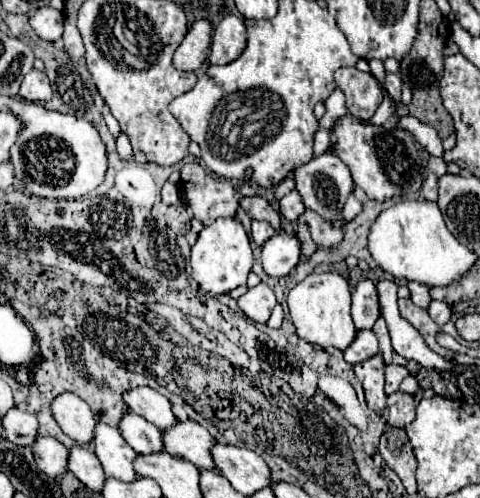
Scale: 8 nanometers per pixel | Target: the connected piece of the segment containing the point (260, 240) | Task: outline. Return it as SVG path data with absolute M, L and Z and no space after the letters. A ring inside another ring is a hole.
M253 221L253 231L251 231L251 235L253 235L255 245L261 247L269 237L275 235L275 229L273 229L269 223L265 223L265 221Z

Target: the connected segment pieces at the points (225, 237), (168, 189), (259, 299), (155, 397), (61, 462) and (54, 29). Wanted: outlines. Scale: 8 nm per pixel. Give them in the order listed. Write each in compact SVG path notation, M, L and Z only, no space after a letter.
M221 217L215 219L211 225L203 227L197 237L197 243L191 247L191 267L193 279L207 293L223 295L231 293L239 285L245 285L247 275L253 267L253 253L243 225L235 217Z
M167 181L167 183L163 185L161 199L163 199L165 205L175 205L175 203L179 203L179 201L181 201L181 197L179 197L179 189L177 189L173 183Z
M259 283L257 287L249 289L239 301L239 307L243 309L243 313L255 321L255 323L267 323L269 317L271 317L271 311L277 303L275 299L275 293L269 285L265 283Z
M151 387L127 389L123 391L123 401L129 407L129 411L145 417L149 423L153 423L159 429L171 427L171 423L177 421L167 397L153 391Z
M37 437L33 443L33 457L37 467L49 477L59 477L67 469L67 447L53 437Z
M49 5L35 11L35 15L29 19L33 31L45 39L45 41L59 41L64 31L64 15L59 9L53 9Z

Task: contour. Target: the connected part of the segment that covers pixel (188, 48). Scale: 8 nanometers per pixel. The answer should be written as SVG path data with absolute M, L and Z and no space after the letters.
M205 19L195 21L189 27L183 43L175 51L175 57L173 57L175 69L197 73L201 69L201 65L205 63L205 59L209 57L209 47L211 47L211 25L209 25L209 21L205 21Z

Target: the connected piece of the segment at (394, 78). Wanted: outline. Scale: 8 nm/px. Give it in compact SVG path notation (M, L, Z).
M387 73L387 77L385 77L385 87L387 87L389 95L399 103L399 101L401 101L401 79L399 79L399 75Z

